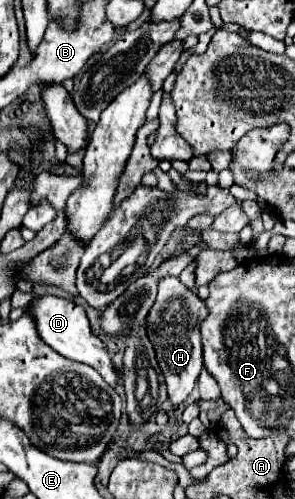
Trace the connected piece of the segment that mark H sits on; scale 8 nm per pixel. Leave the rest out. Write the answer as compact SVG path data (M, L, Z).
M165 278L159 284L157 300L147 316L147 336L159 358L159 368L165 376L169 400L179 406L193 390L199 372L203 370L203 344L201 344L201 322L207 318L209 310L205 302L179 278Z

